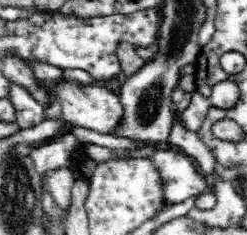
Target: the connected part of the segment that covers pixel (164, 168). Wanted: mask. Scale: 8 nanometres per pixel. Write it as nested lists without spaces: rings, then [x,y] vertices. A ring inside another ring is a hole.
[[[157,149],[149,157],[161,173],[164,195],[170,204],[179,204],[191,196],[207,192],[208,176],[195,168],[188,156]]]

